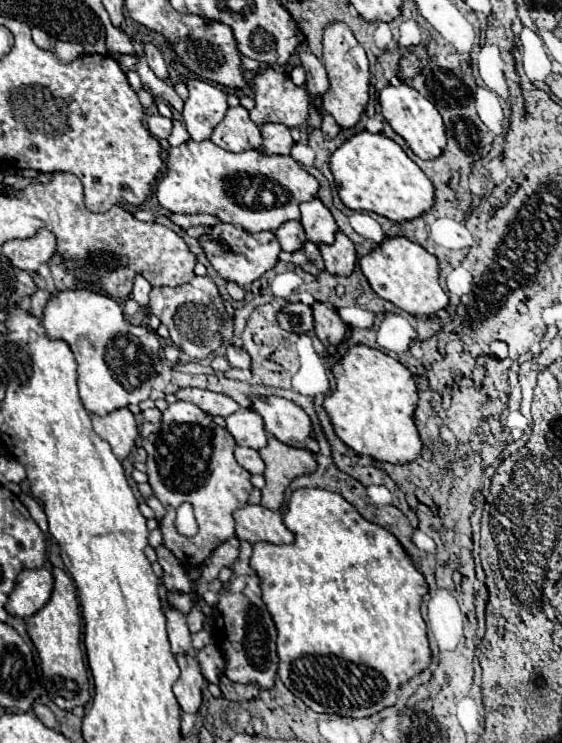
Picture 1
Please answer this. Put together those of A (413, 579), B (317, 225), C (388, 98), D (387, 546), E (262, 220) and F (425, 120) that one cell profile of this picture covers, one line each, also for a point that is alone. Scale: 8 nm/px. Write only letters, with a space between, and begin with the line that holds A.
A D
B
C F
E

